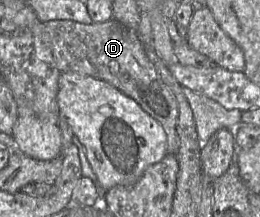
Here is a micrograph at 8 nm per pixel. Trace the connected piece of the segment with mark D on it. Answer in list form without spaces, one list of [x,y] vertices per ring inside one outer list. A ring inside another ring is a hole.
[[[114,18],[102,22],[83,24],[71,20],[51,20],[43,23],[49,36],[49,46],[56,66],[61,73],[77,73],[103,80],[126,96],[132,98],[152,118],[158,121],[167,138],[167,150],[176,155],[178,135],[176,131],[179,109],[176,98],[161,80],[136,31]]]

